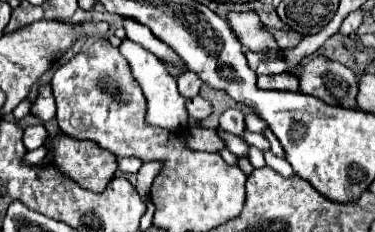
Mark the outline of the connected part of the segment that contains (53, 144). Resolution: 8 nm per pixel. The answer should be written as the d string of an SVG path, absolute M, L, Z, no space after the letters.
M58 136L48 138L46 148L54 152L52 164L56 164L64 174L68 174L86 190L102 192L114 178L116 172L114 154L100 148L94 142Z

